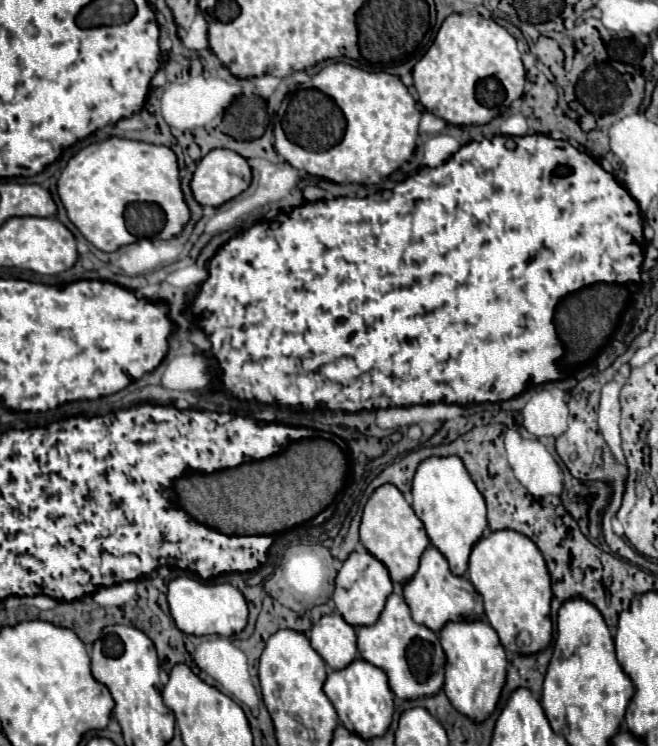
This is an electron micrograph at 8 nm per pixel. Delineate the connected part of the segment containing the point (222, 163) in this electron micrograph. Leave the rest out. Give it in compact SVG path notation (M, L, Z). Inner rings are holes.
M210 150L192 178L194 198L202 206L222 206L242 194L252 182L252 170L244 156L232 150Z

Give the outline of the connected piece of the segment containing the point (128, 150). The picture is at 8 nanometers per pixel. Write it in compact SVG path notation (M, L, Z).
M108 138L98 144L88 144L76 156L72 156L68 166L62 170L62 176L58 180L58 194L74 226L84 234L88 242L92 242L102 252L116 252L120 246L136 242L136 238L126 230L124 224L124 208L130 202L156 202L164 208L166 228L162 230L162 240L180 236L180 232L190 220L190 210L180 188L178 160L168 146L156 146L156 144L146 144L146 142L126 140L126 138Z

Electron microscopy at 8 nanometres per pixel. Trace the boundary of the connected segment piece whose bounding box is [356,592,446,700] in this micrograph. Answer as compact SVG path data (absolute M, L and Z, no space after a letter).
M392 592L378 622L372 626L356 628L356 634L362 660L386 672L394 696L402 700L418 700L424 696L436 696L442 690L446 654L440 646L438 634L412 620L410 608L402 594Z

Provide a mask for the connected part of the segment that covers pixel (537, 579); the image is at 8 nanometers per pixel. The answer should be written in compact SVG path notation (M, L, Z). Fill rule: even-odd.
M498 530L484 536L470 554L470 582L484 598L486 620L496 630L502 646L516 654L542 652L552 640L552 586L550 574L538 546L514 530ZM522 632L528 632L530 644L518 644Z

